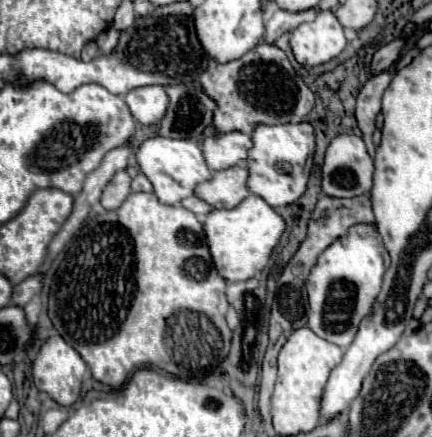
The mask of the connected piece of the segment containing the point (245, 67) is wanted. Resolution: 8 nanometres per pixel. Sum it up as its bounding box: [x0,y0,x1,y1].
[199,42,315,134]

